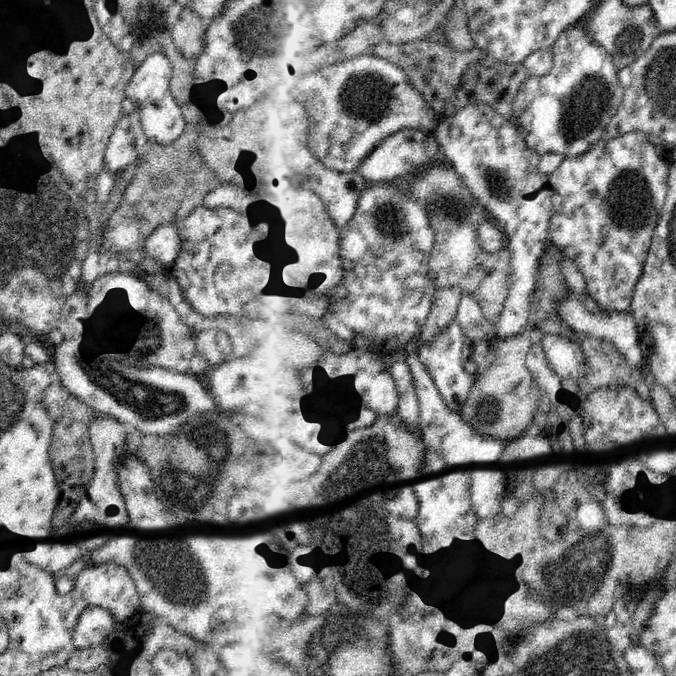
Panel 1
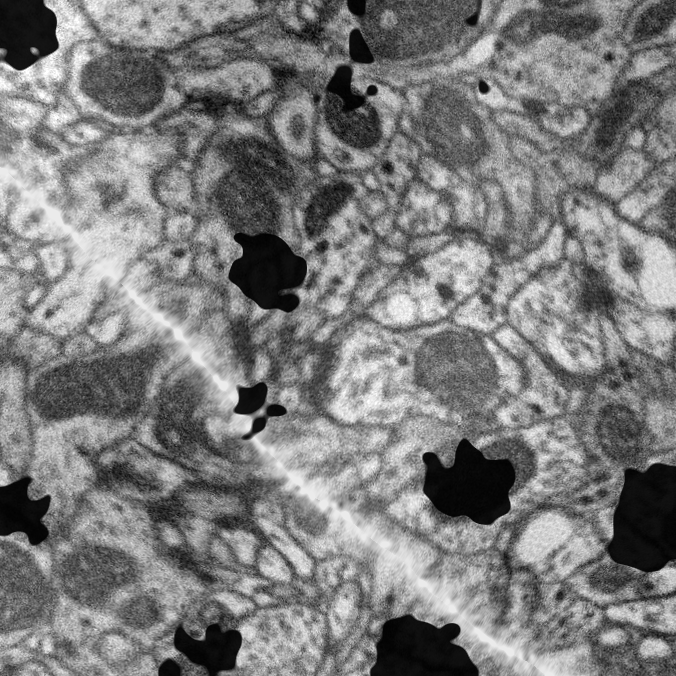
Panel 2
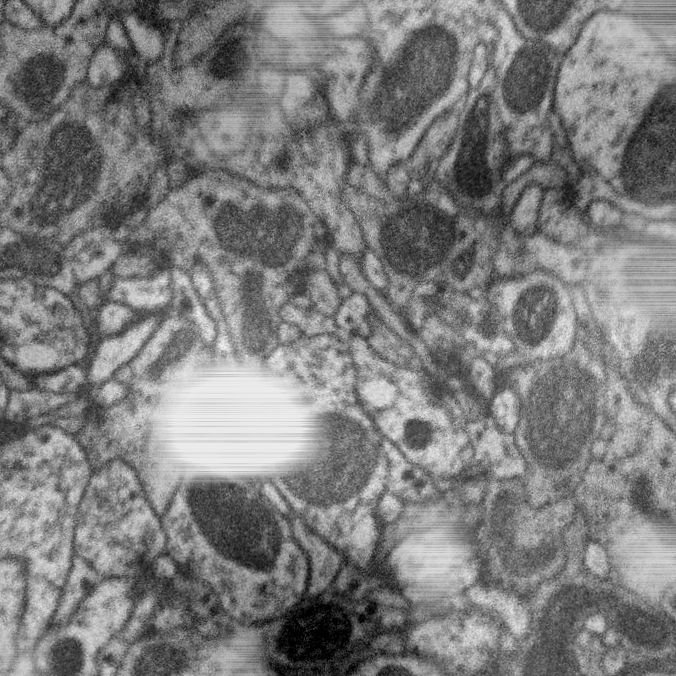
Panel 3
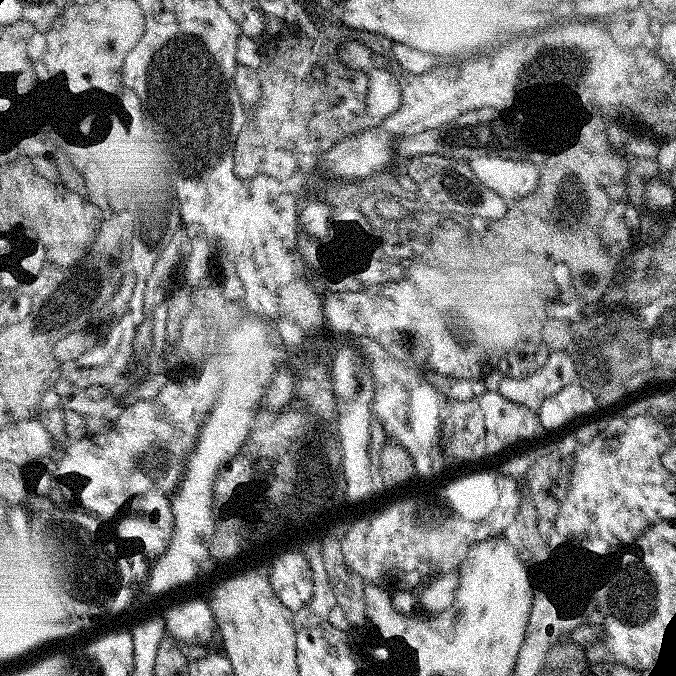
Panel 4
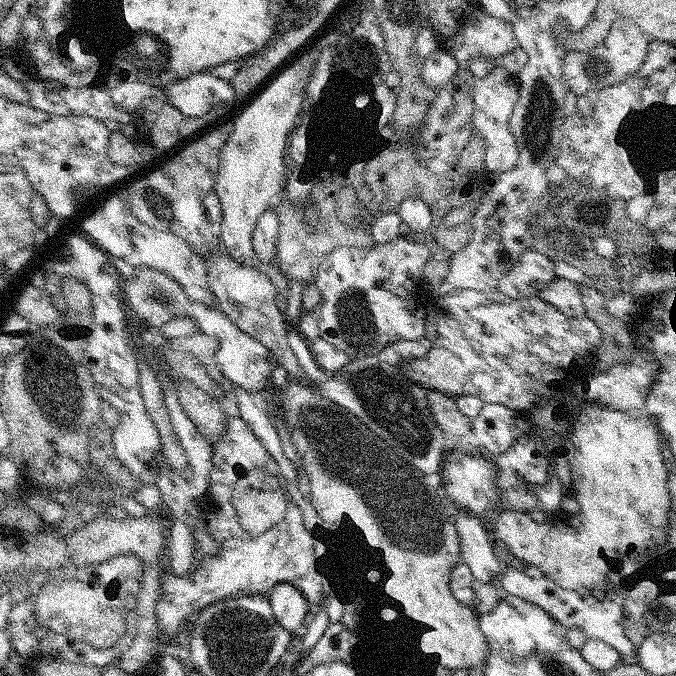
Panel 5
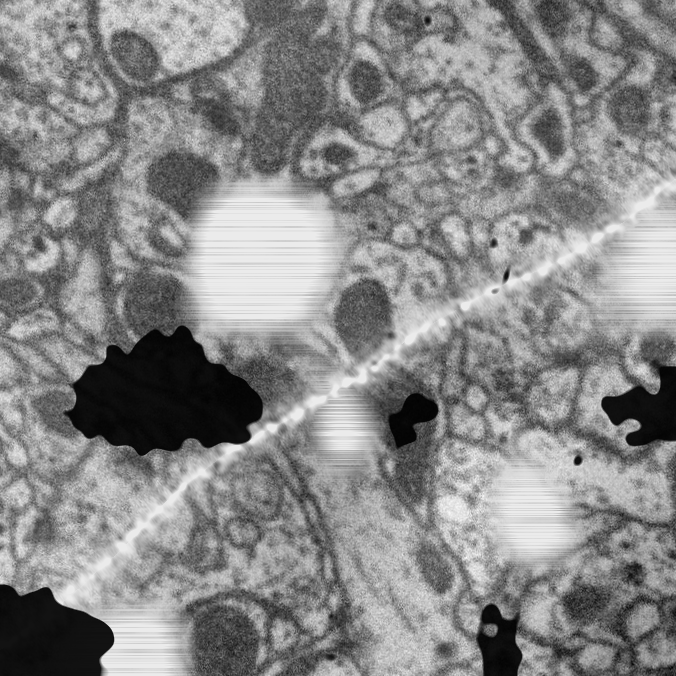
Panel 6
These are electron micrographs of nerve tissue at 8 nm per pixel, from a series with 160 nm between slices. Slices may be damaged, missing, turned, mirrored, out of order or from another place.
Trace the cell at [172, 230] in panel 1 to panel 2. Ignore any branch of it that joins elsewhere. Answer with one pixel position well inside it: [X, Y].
[438, 176]

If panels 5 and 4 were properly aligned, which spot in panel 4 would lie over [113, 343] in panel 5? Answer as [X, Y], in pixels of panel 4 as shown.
[139, 277]

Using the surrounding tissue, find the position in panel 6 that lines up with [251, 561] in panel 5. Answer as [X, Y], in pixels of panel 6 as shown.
[245, 558]

